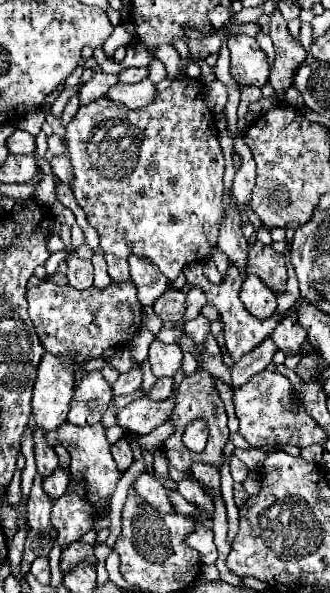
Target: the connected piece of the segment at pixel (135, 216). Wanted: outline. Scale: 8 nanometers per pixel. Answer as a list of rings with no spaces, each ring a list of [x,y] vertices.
[[[180,75],[172,81],[172,85],[158,93],[154,103],[140,107],[136,111],[124,107],[122,103],[116,103],[108,97],[100,97],[88,105],[82,105],[78,109],[78,113],[74,115],[74,119],[66,125],[66,147],[68,147],[68,155],[72,161],[72,169],[74,169],[74,195],[78,205],[84,209],[88,223],[98,231],[100,235],[100,247],[104,251],[106,263],[108,263],[108,273],[112,277],[112,281],[128,281],[128,255],[136,253],[142,257],[148,257],[170,281],[174,281],[178,277],[178,273],[194,261],[204,261],[208,259],[208,255],[216,249],[216,237],[218,237],[218,223],[222,219],[222,193],[224,193],[224,183],[222,183],[222,175],[224,175],[224,157],[222,157],[222,149],[218,143],[218,131],[214,125],[214,113],[208,109],[204,97],[202,97],[202,85],[198,79],[190,79],[186,75]]]

